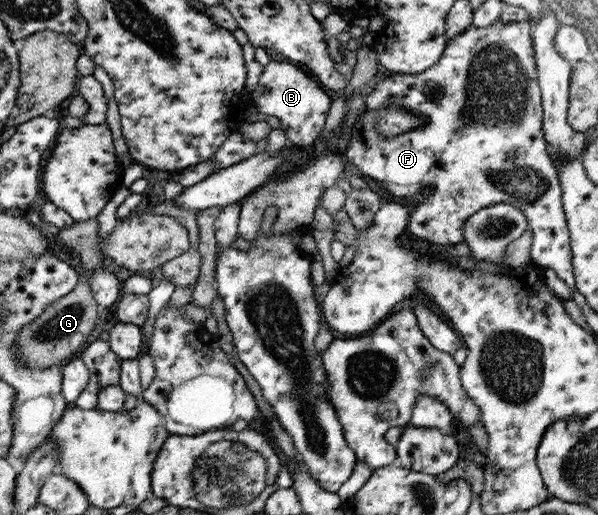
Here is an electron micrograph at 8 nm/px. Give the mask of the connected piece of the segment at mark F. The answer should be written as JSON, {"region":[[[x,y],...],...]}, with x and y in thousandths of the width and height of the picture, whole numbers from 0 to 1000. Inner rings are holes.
{"region":[[[836,37],[818,50],[804,54],[786,47],[776,60],[764,64],[758,72],[732,122],[726,124],[722,132],[716,132],[711,140],[696,146],[657,140],[639,142],[637,151],[629,155],[615,175],[605,231],[594,239],[575,297],[579,299],[579,309],[584,309],[602,332],[607,332],[609,340],[615,340],[644,373],[649,371],[659,383],[694,394],[694,408],[689,410],[684,423],[684,449],[699,460],[701,468],[709,468],[709,474],[716,472],[717,478],[744,480],[749,474],[773,472],[778,460],[776,441],[779,427],[801,406],[818,404],[831,394],[860,398],[876,414],[883,429],[883,441],[891,452],[888,507],[908,522],[921,518],[931,530],[931,536],[950,553],[950,559],[962,565],[963,534],[958,530],[957,456],[952,452],[950,423],[945,419],[943,375],[940,373],[935,336],[916,295],[916,272],[910,256],[910,208],[905,204],[905,167],[900,157],[898,97],[893,95],[893,50],[883,39],[843,45]],[[657,202],[667,204],[671,212],[687,216],[692,225],[706,229],[711,239],[664,264],[640,264],[627,252],[627,235],[632,233],[635,217],[647,204]]]}

